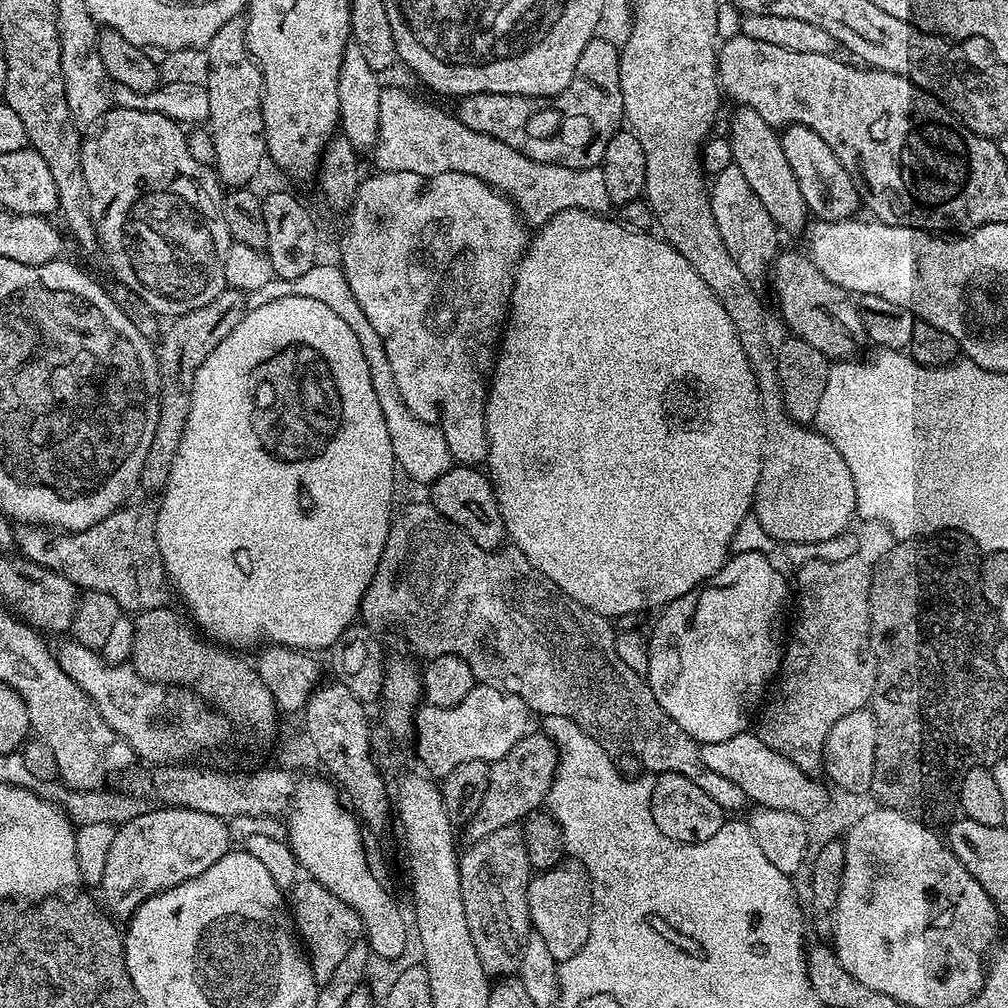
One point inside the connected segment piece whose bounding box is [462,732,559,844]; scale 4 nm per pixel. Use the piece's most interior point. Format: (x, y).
(519, 782)

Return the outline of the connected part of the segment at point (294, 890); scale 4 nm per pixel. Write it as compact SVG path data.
M301 878L290 889L290 915L302 941L302 947L312 965L317 985L326 984L350 948L362 936L359 914L340 898L326 890L316 879Z

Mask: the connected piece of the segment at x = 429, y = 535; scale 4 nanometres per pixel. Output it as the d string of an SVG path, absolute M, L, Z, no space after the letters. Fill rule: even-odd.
M431 503L408 504L401 512L399 509L395 513L386 538L386 546L382 550L382 558L378 562L374 578L360 602L358 616L363 627L370 629L374 634L397 632L408 643L413 657L424 656L425 661L439 656L462 658L462 662L466 662L466 666L470 666L477 682L489 684L492 688L500 688L503 692L509 692L522 698L529 713L536 715L537 712L537 717L561 716L567 720L573 720L583 732L590 734L590 738L594 738L598 742L598 746L602 746L602 750L611 758L613 764L625 774L636 774L641 770L648 774L661 772L682 774L686 778L690 778L690 782L694 782L694 786L701 788L705 794L710 794L710 798L714 798L714 802L718 802L718 806L723 808L725 813L736 814L732 812L738 811L739 808L749 807L748 796L735 782L730 782L730 778L722 778L722 774L714 774L705 766L700 757L700 745L690 738L690 734L686 734L686 730L682 730L682 726L678 726L678 722L674 722L674 718L670 718L670 714L666 714L666 710L662 710L662 706L658 706L658 698L654 698L647 679L637 672L629 661L618 658L616 632L613 621L609 617L600 616L594 610L584 608L581 604L575 604L569 596L558 590L558 586L554 586L554 582L550 582L550 578L546 578L546 574L539 572L528 561L526 554L522 554L522 550L518 550L515 546L501 546L494 552L482 550L482 546L478 546L472 541L461 528L454 526L442 514L438 514L438 510L433 508Z

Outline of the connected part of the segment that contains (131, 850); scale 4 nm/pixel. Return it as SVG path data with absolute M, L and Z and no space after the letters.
M153 807L140 816L135 816L116 829L110 855L106 858L106 874L102 874L102 882L98 886L99 891L104 891L103 903L113 917L131 917L139 904L151 896L170 890L190 878L200 878L206 870L210 870L210 866L214 866L214 862L218 862L218 858L222 858L230 850L228 828L224 825L227 823L221 817L202 814L189 808L160 807L162 808Z

